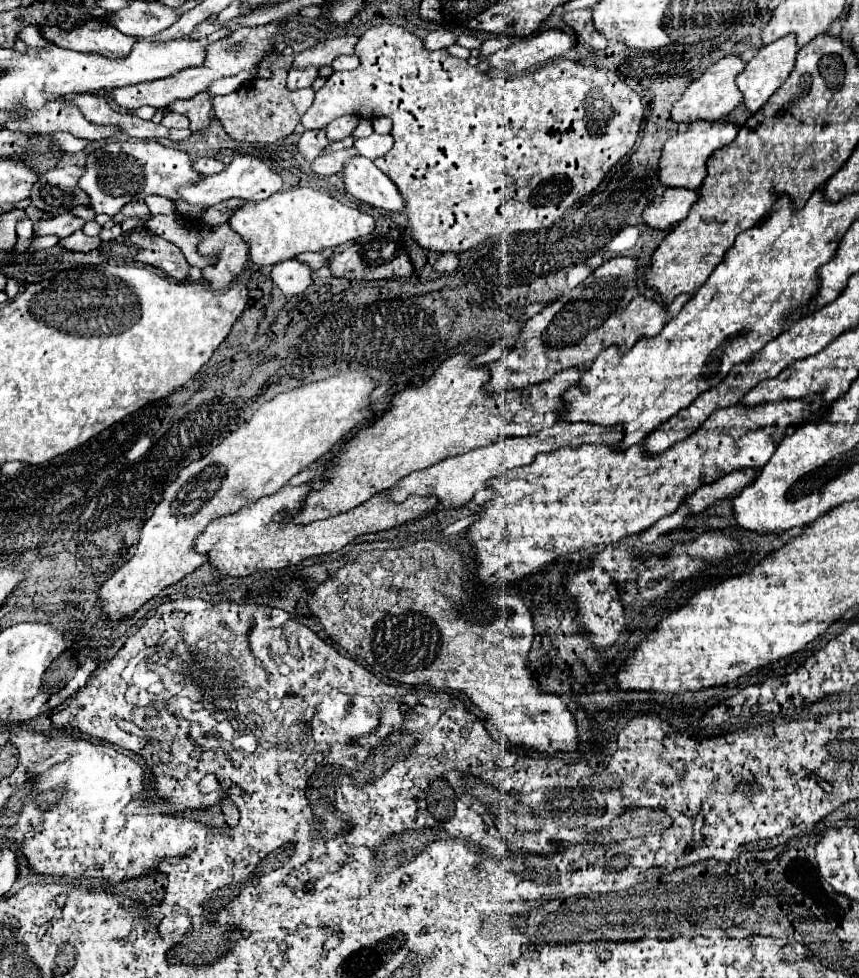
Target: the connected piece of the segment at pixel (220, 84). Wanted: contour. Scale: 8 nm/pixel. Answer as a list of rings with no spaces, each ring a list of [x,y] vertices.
[[[253,67],[253,69],[245,71],[245,73],[239,73],[237,77],[231,77],[231,79],[215,81],[207,91],[209,91],[211,95],[225,95],[225,93],[231,93],[231,91],[235,91],[239,85],[243,85],[245,81],[251,81],[251,79],[255,77],[255,73],[257,73],[257,67]]]

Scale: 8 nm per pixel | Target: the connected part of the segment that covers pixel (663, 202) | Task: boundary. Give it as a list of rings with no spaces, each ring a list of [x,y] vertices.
[[[665,189],[657,203],[651,203],[643,213],[643,223],[665,229],[683,221],[697,201],[695,189]]]

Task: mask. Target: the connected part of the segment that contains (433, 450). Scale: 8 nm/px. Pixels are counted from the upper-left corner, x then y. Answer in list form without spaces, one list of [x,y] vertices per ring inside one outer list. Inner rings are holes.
[[[475,353],[453,355],[425,385],[397,393],[391,409],[381,419],[361,429],[341,447],[339,463],[327,471],[327,483],[319,491],[309,491],[301,513],[291,521],[307,525],[339,515],[365,503],[375,493],[391,489],[413,471],[427,469],[447,457],[485,447],[503,437],[531,435],[555,425],[563,411],[563,393],[577,385],[581,373],[585,373],[585,369],[565,369],[553,375],[553,379],[521,391],[487,393],[483,385],[489,381],[489,367],[473,365],[473,357]]]

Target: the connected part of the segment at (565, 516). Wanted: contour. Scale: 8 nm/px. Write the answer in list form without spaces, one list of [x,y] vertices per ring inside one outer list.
[[[805,397],[805,401],[773,401],[769,405],[757,405],[757,409],[745,409],[745,405],[737,403],[713,413],[695,433],[655,457],[649,455],[643,445],[633,445],[627,451],[613,445],[579,445],[577,449],[567,447],[557,449],[557,453],[539,453],[533,465],[517,467],[489,481],[489,487],[495,489],[495,497],[483,505],[479,521],[469,527],[467,535],[479,561],[479,581],[483,585],[513,583],[560,561],[565,553],[593,549],[593,545],[603,547],[649,529],[659,519],[675,513],[687,495],[717,481],[725,473],[747,467],[761,469],[781,439],[791,431],[789,425],[793,425],[797,417],[805,417],[805,413],[811,417],[817,413],[817,409],[811,409],[811,397]]]

